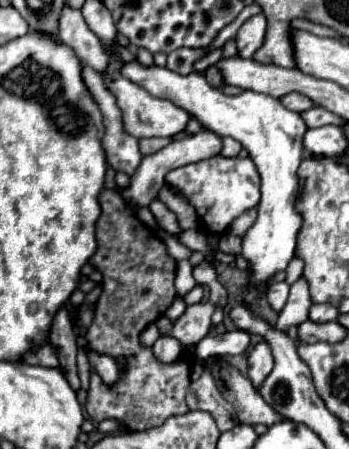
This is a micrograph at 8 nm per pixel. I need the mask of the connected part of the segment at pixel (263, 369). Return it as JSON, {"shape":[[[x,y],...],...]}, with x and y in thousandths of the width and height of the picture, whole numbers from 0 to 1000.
{"shape":[[[748,759],[713,791],[713,826],[708,840],[719,849],[719,857],[731,862],[731,871],[748,862],[748,853],[759,849],[759,840],[777,831],[782,822],[782,791],[771,786],[771,773]]]}

